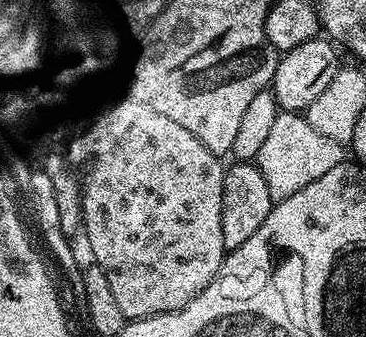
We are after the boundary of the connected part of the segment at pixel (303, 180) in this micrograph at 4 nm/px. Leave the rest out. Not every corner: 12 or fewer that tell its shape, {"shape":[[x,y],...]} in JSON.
{"shape":[[282,111],[256,160],[275,201],[343,162],[343,144]]}

